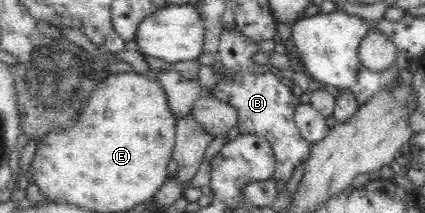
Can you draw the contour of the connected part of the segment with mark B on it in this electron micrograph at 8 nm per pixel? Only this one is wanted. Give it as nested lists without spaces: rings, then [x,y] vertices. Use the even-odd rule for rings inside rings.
[[[223,26],[221,41],[219,41],[220,63],[224,69],[224,76],[211,89],[213,96],[229,103],[237,109],[237,127],[241,134],[257,134],[267,138],[275,154],[276,167],[273,171],[273,180],[281,179],[287,183],[295,166],[306,159],[310,154],[311,143],[298,130],[294,120],[299,100],[292,93],[289,86],[283,84],[270,71],[260,74],[253,73],[256,66],[253,55],[259,53],[259,43],[247,39],[241,32],[229,30]]]

